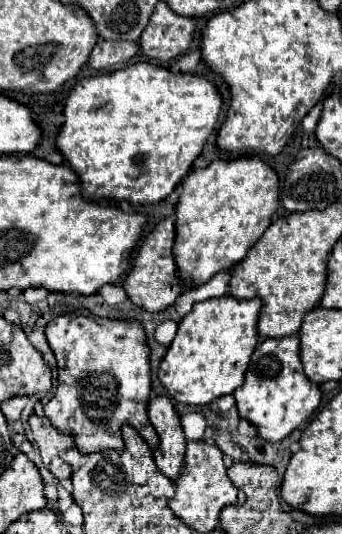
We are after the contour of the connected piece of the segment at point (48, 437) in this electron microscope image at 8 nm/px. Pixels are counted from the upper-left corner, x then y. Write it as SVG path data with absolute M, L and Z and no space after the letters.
M35 414L29 418L29 426L31 426L33 438L37 442L37 448L41 452L41 460L49 468L49 472L59 482L69 478L71 476L71 468L69 468L69 464L65 466L65 462L59 458L59 452L73 448L73 438L71 436L63 436L59 430L55 430L51 426L51 422L47 418L39 418Z

